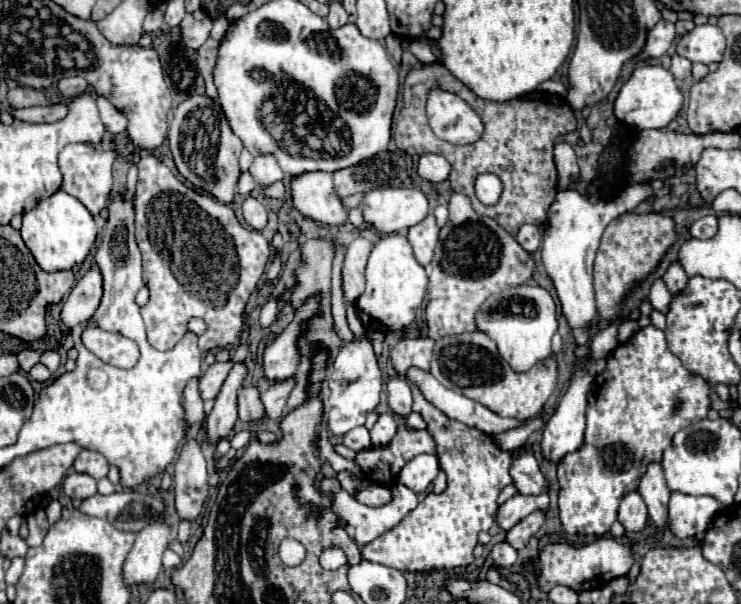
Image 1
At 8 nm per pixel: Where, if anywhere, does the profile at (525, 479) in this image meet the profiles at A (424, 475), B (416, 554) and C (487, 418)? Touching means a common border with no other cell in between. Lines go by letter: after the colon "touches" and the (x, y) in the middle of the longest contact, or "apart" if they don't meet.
A: apart
B: touches (512, 464)
C: apart

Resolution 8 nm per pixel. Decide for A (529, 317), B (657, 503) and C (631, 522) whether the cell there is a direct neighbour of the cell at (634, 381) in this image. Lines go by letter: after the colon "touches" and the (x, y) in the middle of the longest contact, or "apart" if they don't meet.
A: apart
B: touches (645, 471)
C: touches (620, 502)

